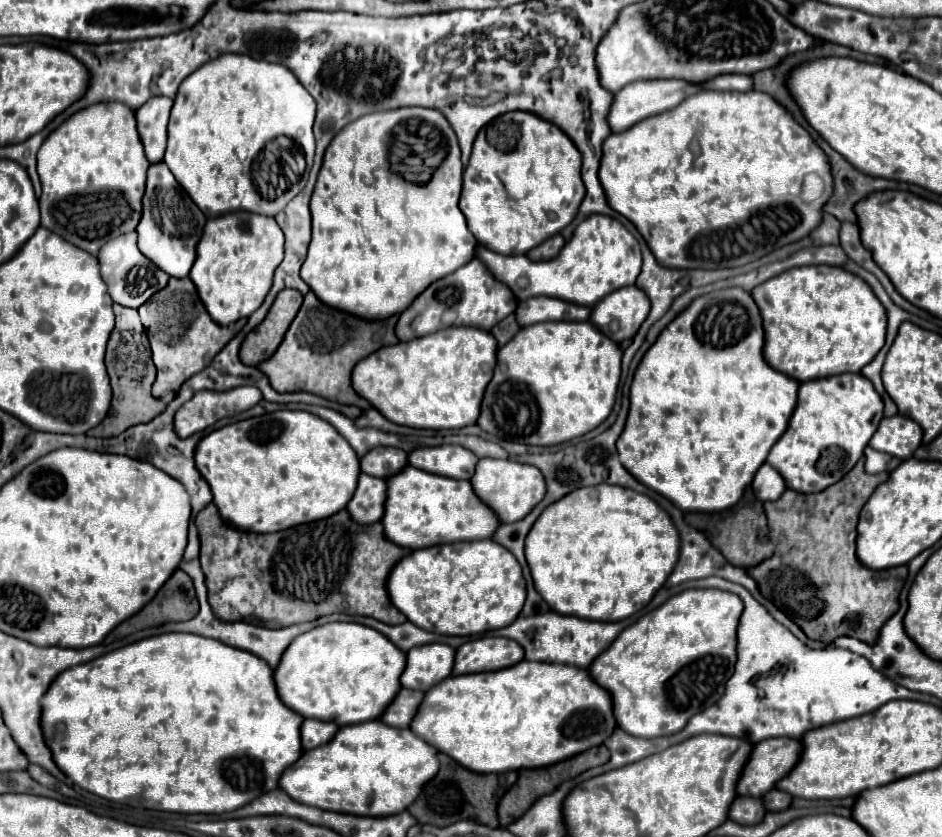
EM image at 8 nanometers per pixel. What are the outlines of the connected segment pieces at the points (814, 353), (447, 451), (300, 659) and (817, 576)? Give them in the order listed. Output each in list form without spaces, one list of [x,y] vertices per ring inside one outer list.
[[[796,267],[764,281],[754,291],[762,313],[764,359],[798,383],[840,373],[858,373],[886,341],[886,311],[872,289],[842,267]]]
[[[460,445],[420,447],[408,453],[408,463],[412,467],[452,479],[470,479],[474,475],[476,461],[478,457]]]
[[[326,623],[310,633],[298,635],[290,649],[282,653],[282,665],[274,671],[274,683],[282,703],[302,717],[314,717],[334,721],[336,725],[352,725],[370,719],[378,719],[388,703],[400,689],[400,675],[406,665],[406,653],[402,653],[382,633],[358,625],[358,623]]]
[[[860,459],[842,481],[820,493],[802,495],[786,489],[778,501],[764,503],[768,535],[776,539],[778,551],[768,561],[748,569],[748,573],[758,583],[760,593],[774,601],[774,605],[814,641],[828,645],[836,637],[856,635],[866,643],[876,643],[882,625],[900,607],[898,597],[908,579],[908,567],[872,571],[856,557],[856,525],[860,511],[874,489],[886,479],[888,473],[868,475]]]

